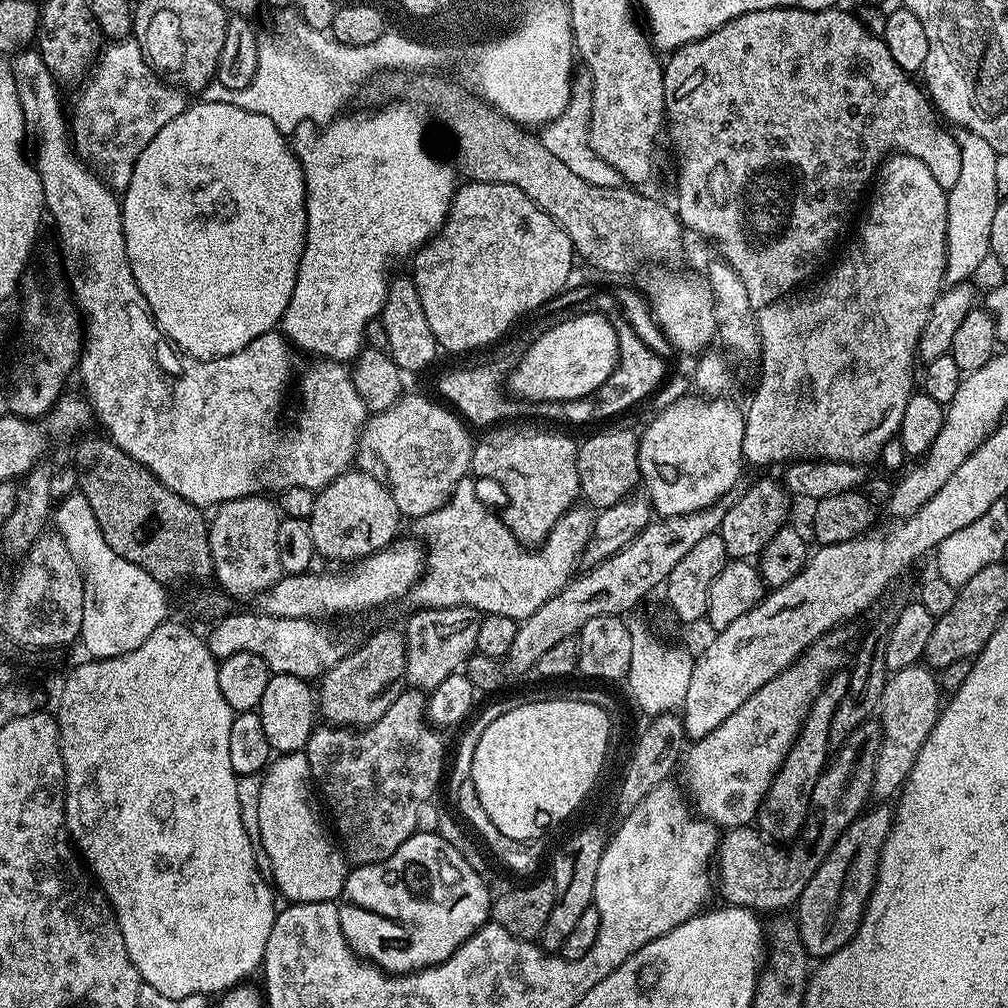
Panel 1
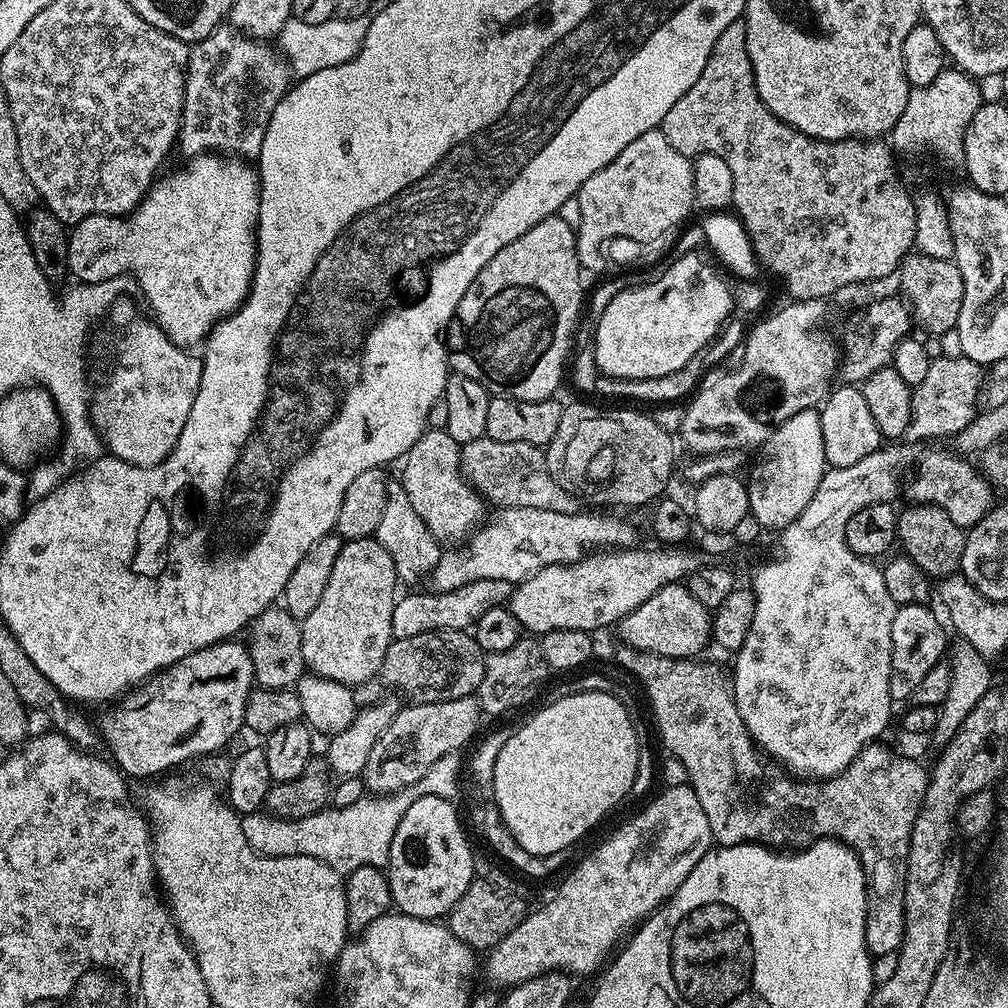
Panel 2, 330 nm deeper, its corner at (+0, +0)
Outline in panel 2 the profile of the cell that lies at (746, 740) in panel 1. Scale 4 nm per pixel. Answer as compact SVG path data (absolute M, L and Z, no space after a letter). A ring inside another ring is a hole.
M688 784L674 785L665 787L662 792L637 816L630 817L609 840L602 841L561 882L553 900L546 901L541 908L533 907L523 922L514 926L514 930L510 930L510 934L506 934L506 938L502 938L502 942L498 942L487 953L488 976L494 983L515 986L547 972L575 974L579 977L594 971L596 967L599 969L621 943L620 935L624 931L627 933L635 929L676 893L676 888L682 886L690 870L698 866L708 849L713 847L714 841L710 822L706 822L706 814L702 810L702 802L698 802L698 794L694 794L692 787Z

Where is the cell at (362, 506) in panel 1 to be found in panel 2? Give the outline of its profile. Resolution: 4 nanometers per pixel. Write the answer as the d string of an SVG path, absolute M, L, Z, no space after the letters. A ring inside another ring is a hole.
M371 536L341 543L334 570L330 570L330 582L326 582L326 591L322 593L322 602L314 606L314 611L300 626L305 669L311 675L349 686L364 684L372 679L375 681L386 658L386 650L393 642L391 619L398 599L396 588L398 589L398 581L394 570L394 558L390 558L384 544L378 543Z

